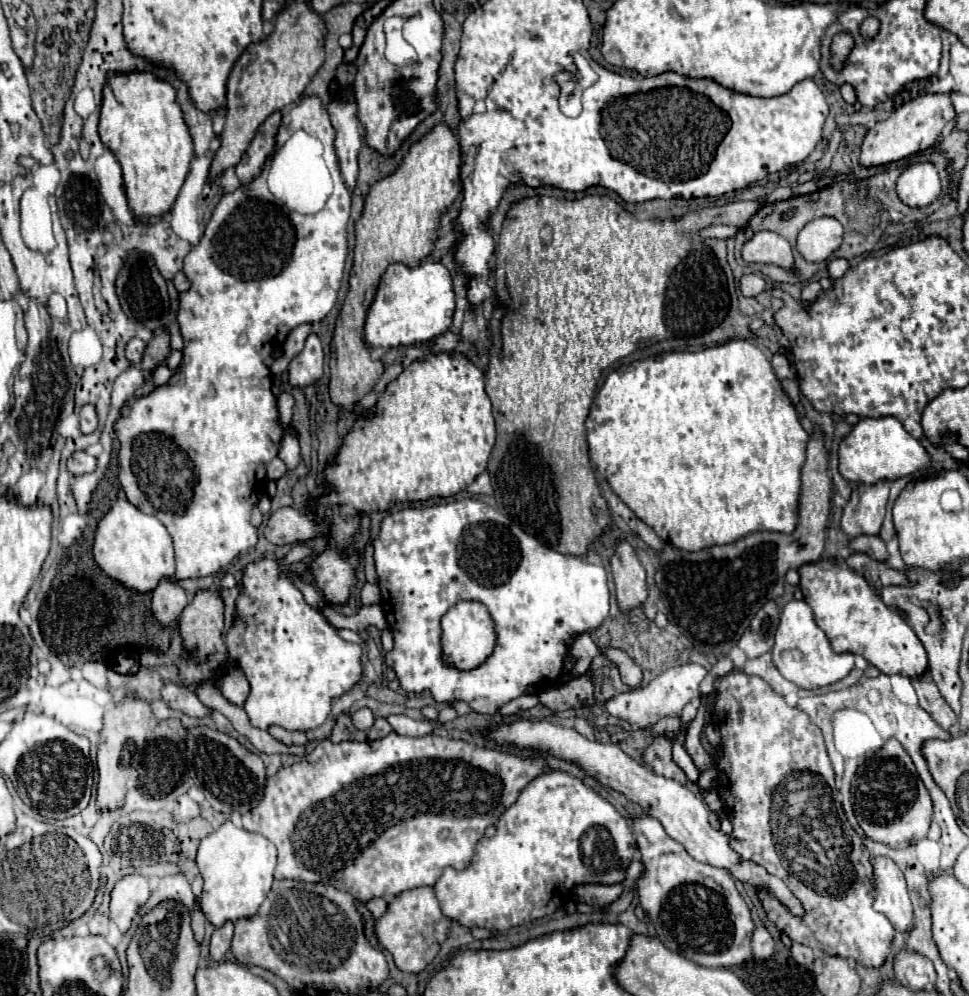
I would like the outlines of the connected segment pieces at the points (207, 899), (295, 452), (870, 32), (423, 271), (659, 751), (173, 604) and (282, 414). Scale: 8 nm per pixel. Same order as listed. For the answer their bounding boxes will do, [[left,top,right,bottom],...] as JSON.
[[197,822,277,962],[279,432,299,468],[860,17,880,39],[365,260,455,348],[643,738,687,784],[153,578,187,624],[279,394,293,424]]

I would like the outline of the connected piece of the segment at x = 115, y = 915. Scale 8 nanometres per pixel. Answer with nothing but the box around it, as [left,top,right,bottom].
[111,874,149,932]

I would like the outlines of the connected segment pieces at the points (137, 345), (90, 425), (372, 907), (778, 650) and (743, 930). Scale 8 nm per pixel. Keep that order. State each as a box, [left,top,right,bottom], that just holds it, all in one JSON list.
[[125,338,145,366],[79,404,97,434],[365,898,387,918],[771,600,853,690],[633,816,755,968]]

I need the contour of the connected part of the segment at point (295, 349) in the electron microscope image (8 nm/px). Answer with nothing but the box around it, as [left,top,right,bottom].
[279,324,311,364]

